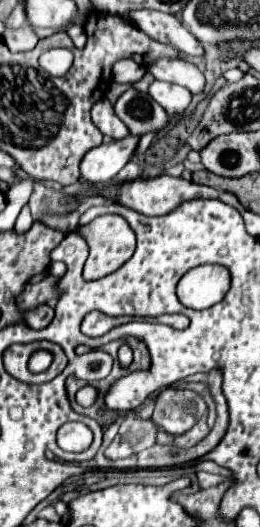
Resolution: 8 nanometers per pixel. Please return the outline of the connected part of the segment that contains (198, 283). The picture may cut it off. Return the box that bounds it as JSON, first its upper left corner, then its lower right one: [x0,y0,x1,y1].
[177,267,231,309]

